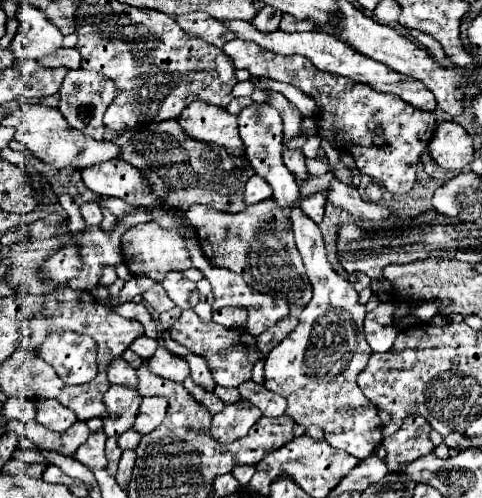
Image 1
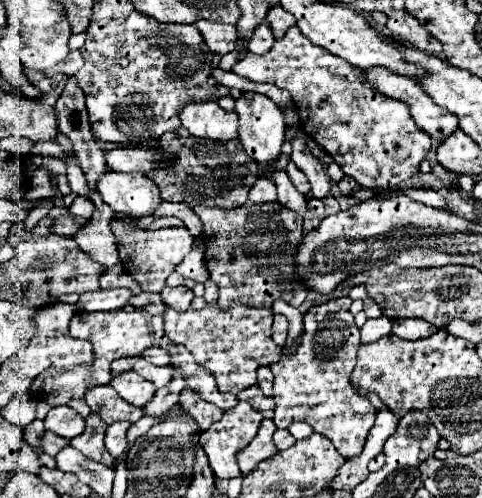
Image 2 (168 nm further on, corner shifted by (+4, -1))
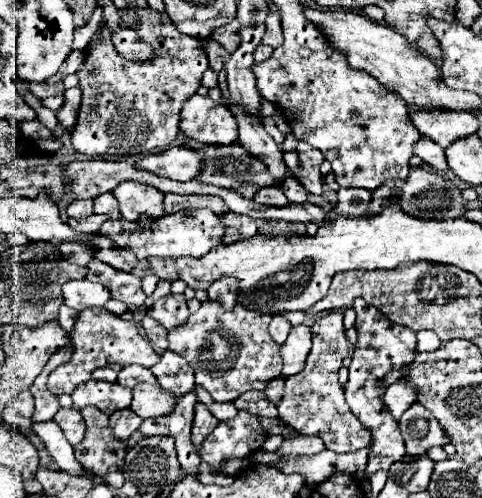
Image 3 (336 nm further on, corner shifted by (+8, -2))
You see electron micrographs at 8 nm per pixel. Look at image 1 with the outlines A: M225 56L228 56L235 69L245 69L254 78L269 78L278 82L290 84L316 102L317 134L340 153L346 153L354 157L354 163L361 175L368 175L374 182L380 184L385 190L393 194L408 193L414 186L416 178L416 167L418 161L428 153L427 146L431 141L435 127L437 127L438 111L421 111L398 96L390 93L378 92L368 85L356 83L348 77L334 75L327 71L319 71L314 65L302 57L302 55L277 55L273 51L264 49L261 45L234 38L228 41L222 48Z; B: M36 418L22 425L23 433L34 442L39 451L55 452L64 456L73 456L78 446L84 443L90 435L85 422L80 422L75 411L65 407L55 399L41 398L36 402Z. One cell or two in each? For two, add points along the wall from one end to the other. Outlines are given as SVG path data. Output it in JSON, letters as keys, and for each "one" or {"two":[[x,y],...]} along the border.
{"A":"one","B":{"two":[[35,419],[45,427],[58,432],[62,432],[78,419]]}}

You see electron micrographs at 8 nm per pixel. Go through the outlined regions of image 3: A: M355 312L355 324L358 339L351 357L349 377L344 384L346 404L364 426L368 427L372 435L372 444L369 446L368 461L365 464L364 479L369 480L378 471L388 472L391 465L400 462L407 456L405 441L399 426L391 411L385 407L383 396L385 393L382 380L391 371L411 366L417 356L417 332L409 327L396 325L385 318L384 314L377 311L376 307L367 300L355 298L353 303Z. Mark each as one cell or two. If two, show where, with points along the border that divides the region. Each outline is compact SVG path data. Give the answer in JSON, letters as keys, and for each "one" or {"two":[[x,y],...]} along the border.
{"A":"one"}

